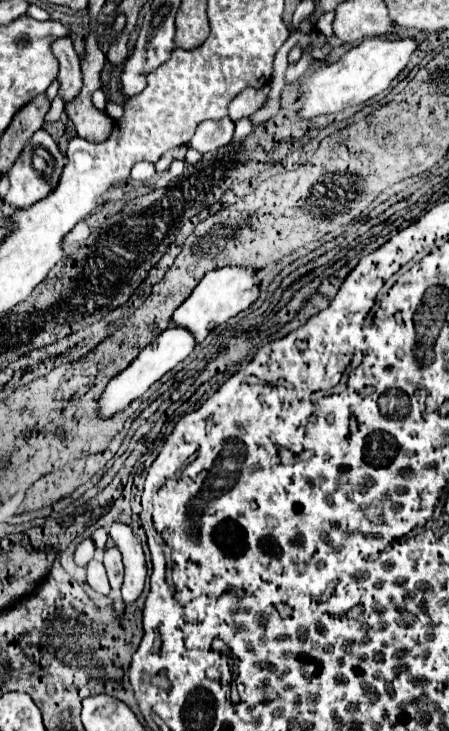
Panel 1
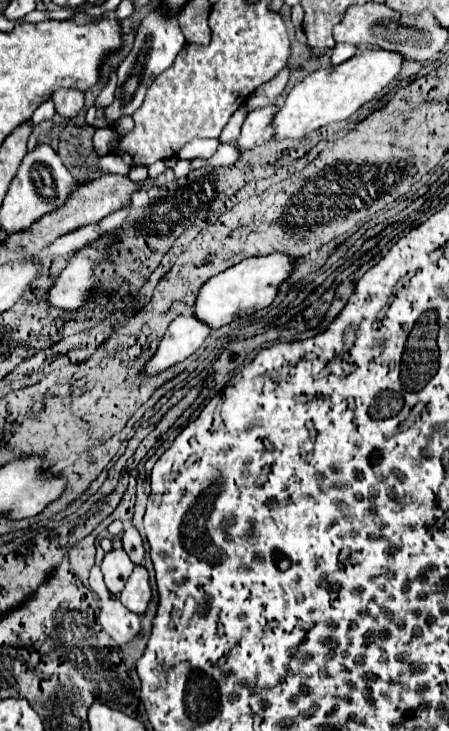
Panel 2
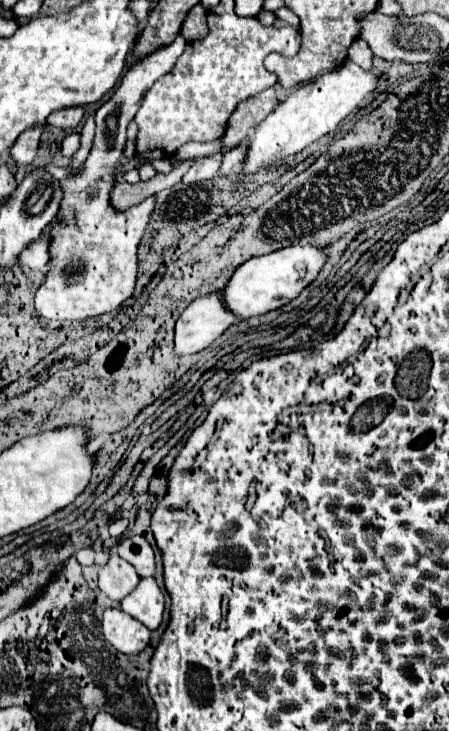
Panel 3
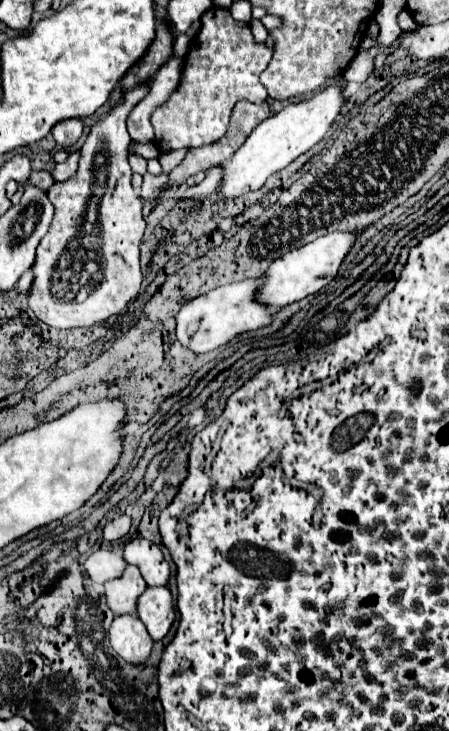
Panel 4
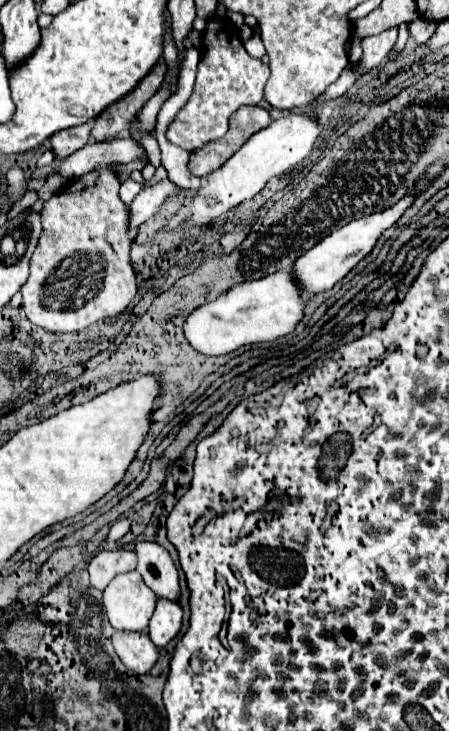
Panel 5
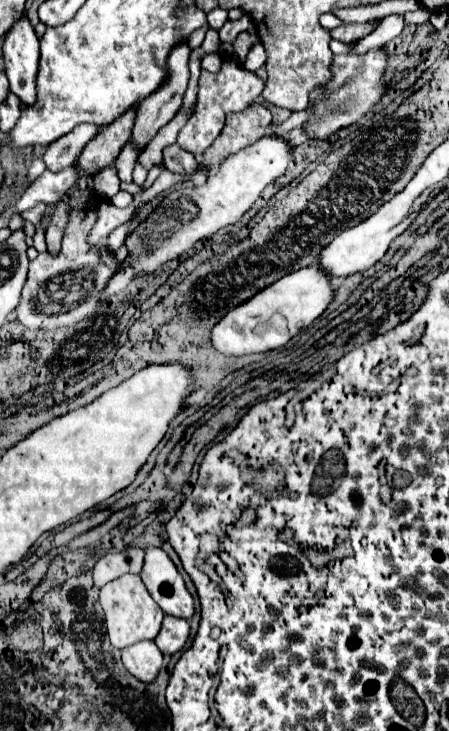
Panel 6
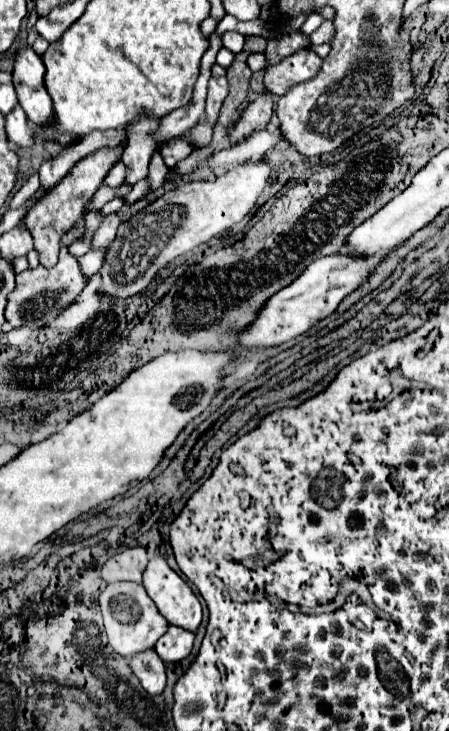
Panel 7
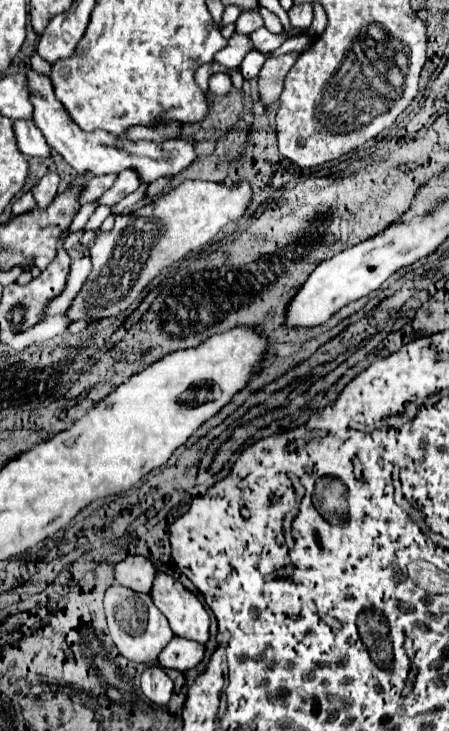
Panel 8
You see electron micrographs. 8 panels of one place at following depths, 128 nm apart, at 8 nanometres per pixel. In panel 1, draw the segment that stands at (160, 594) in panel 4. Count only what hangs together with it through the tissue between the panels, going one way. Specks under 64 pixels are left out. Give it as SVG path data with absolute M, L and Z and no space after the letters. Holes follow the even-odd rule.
M120 522L112 524L110 536L112 536L116 548L122 552L122 562L124 562L124 568L126 568L124 584L122 584L122 598L124 598L126 604L130 604L142 594L144 580L146 580L146 574L148 574L142 544L136 538L132 526L128 526L128 524L120 524Z

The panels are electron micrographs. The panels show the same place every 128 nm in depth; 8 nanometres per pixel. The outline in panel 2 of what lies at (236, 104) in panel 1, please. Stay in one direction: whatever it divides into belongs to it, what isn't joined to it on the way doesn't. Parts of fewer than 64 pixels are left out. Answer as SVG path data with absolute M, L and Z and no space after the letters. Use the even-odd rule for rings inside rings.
M240 106L232 118L228 120L228 124L224 126L222 134L220 134L220 142L236 142L236 138L240 136L240 128L242 128L242 122L244 118L248 116L248 108L246 106Z

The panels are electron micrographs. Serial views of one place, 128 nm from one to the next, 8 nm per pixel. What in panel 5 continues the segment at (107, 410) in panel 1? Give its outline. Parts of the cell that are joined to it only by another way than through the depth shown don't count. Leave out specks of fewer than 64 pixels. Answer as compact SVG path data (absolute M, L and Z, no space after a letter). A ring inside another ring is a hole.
M274 272L258 280L248 280L222 292L216 300L198 306L184 318L184 336L206 356L228 354L242 344L272 342L296 328L302 318L304 298L290 272Z

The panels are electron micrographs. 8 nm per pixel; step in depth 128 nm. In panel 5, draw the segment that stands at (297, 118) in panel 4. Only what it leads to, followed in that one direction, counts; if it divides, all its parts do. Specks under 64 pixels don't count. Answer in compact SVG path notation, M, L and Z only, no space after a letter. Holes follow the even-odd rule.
M288 114L252 134L228 162L224 162L216 172L208 176L208 186L202 186L196 192L186 222L210 224L214 218L226 214L240 202L254 198L270 178L282 176L288 170L292 170L292 166L302 162L312 152L320 132L322 126L314 114Z

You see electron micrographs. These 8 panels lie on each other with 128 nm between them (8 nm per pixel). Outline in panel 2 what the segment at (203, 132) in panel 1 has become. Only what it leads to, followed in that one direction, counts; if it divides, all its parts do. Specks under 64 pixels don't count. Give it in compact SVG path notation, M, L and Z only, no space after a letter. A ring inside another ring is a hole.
M194 138L176 156L178 158L188 158L188 160L194 160L194 158L210 158L216 152L218 146L220 146L220 140L218 138Z

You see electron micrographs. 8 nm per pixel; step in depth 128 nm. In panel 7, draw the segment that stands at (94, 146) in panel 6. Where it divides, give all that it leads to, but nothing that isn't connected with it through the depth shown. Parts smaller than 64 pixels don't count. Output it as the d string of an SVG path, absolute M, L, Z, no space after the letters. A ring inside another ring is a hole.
M118 144L116 148L104 146L92 154L88 154L86 158L82 158L24 218L24 224L30 228L32 236L34 236L34 248L40 254L40 264L50 268L58 262L58 252L60 252L60 240L62 236L78 222L78 218L82 218L88 202L92 200L92 196L96 194L96 190L104 184L106 174L110 172L110 168L120 160L122 156L122 144Z

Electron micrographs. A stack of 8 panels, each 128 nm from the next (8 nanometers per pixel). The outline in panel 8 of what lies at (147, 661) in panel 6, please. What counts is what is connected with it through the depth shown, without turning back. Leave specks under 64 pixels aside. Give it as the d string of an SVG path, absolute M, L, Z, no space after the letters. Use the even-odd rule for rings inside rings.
M146 666L142 672L142 692L154 704L168 704L172 694L172 680L160 666Z

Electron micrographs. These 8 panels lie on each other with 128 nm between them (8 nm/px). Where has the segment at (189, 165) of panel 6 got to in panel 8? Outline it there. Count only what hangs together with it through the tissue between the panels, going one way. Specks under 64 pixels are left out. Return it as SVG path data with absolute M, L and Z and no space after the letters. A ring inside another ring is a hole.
M32 68L26 72L26 82L28 82L28 94L30 94L30 104L34 106L34 124L40 128L44 134L48 146L56 150L58 154L64 156L64 160L80 174L92 172L92 174L120 174L126 168L136 168L140 174L140 180L144 182L154 182L162 176L176 176L182 172L194 158L194 146L182 138L166 140L166 142L126 142L122 138L116 138L104 130L94 130L94 132L84 132L80 130L68 112L64 112L64 106L56 100L50 78L46 74L40 74Z

